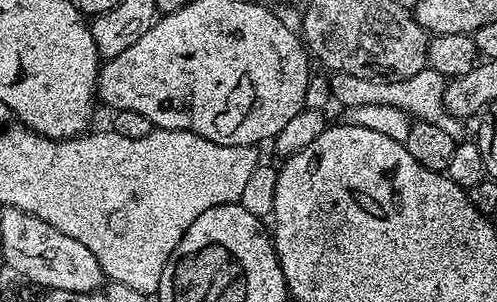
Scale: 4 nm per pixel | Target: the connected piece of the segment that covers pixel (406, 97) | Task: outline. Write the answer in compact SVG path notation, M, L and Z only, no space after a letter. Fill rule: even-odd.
M428 66L412 78L395 81L363 79L342 72L332 73L329 79L333 96L332 101L343 106L344 109L348 110L367 105L395 106L396 109L401 109L418 120L431 122L441 130L446 131L453 140L459 142L466 137L464 136L464 121L458 116L450 115L445 108L446 83L446 77Z

